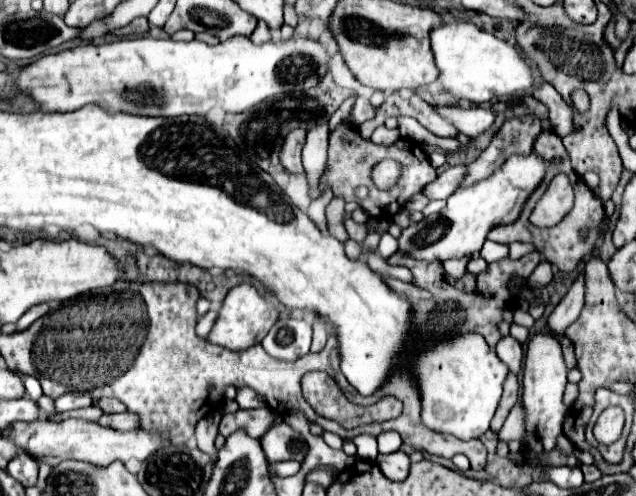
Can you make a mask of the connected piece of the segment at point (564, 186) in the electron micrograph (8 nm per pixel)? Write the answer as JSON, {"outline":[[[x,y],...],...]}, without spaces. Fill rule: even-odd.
{"outline":[[[556,175],[550,181],[546,193],[536,203],[530,219],[538,227],[554,227],[562,217],[570,213],[572,205],[574,205],[574,193],[568,177]]]}

